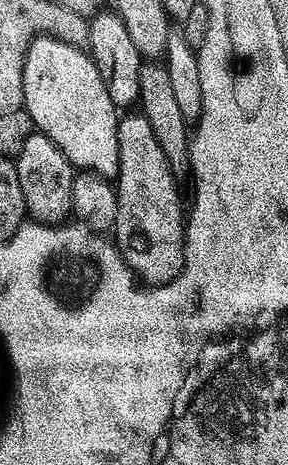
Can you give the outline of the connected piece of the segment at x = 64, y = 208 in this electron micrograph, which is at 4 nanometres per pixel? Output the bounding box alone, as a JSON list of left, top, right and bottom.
[16,131,76,225]

